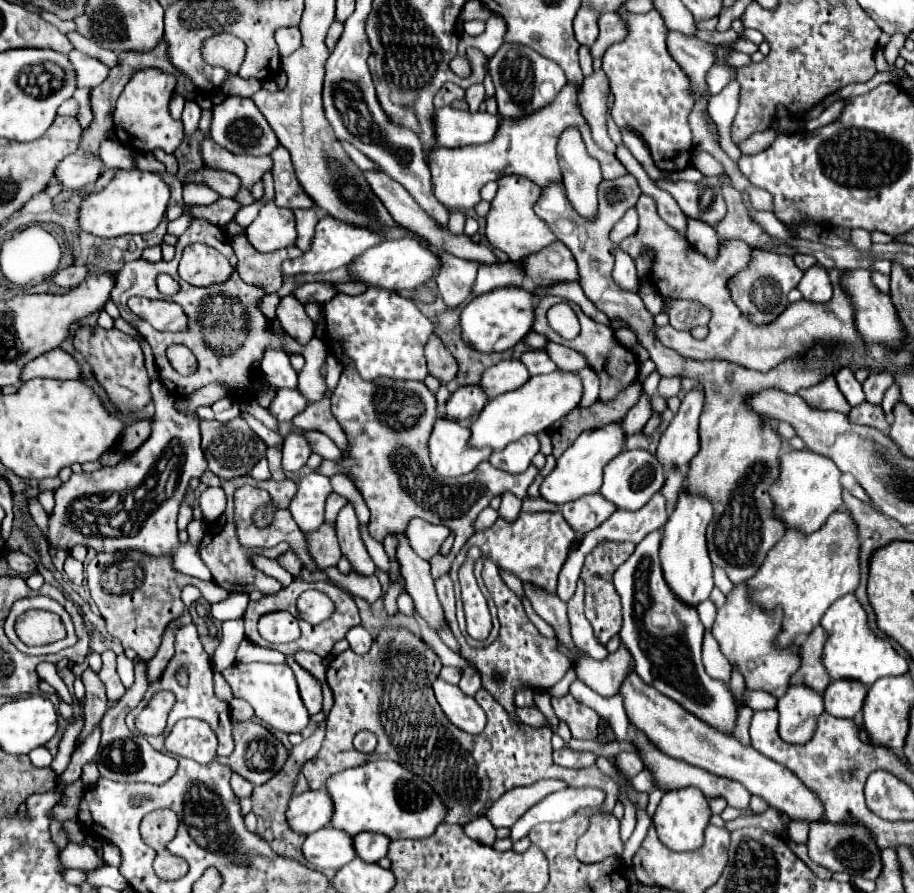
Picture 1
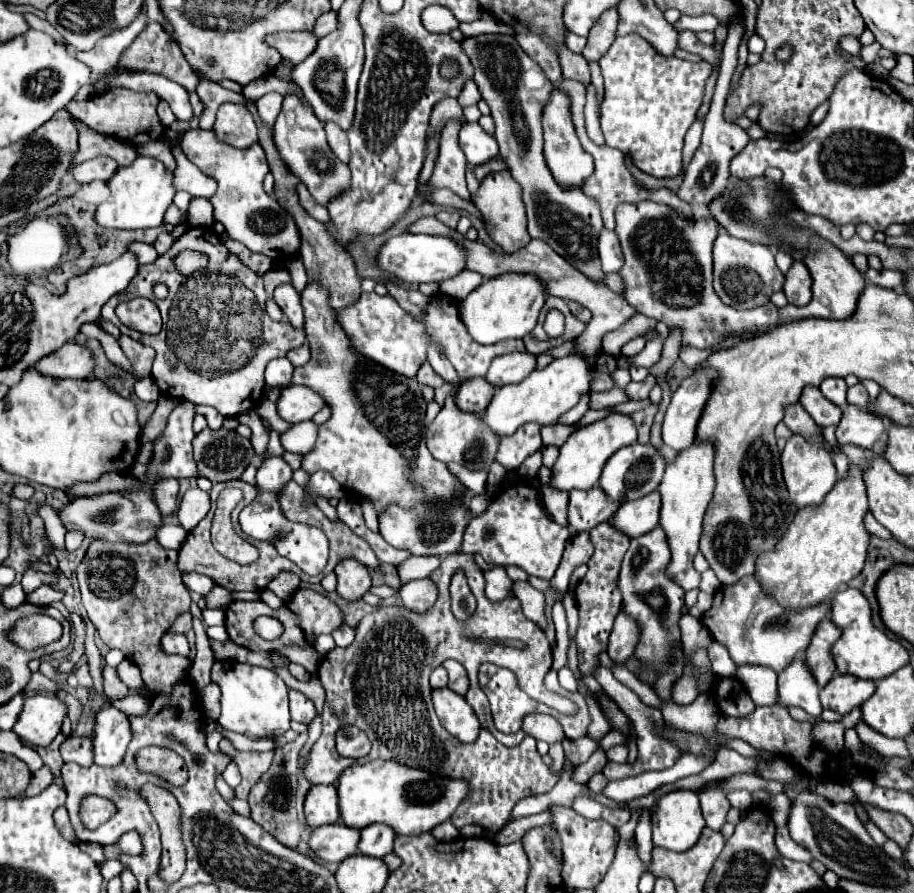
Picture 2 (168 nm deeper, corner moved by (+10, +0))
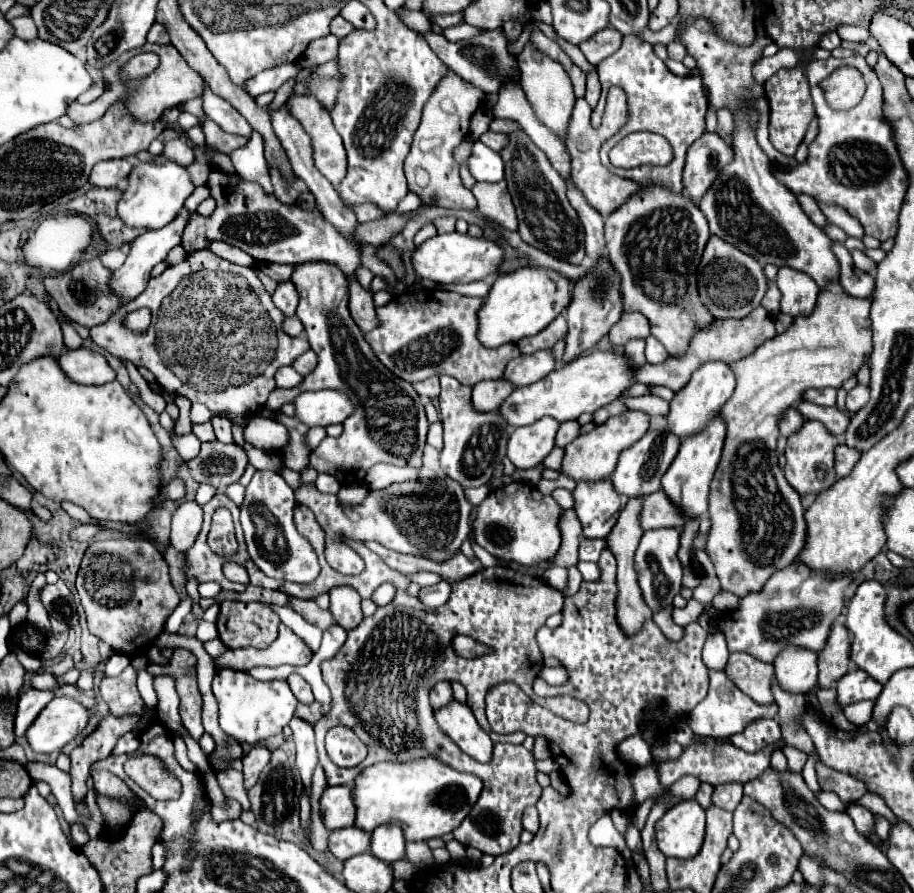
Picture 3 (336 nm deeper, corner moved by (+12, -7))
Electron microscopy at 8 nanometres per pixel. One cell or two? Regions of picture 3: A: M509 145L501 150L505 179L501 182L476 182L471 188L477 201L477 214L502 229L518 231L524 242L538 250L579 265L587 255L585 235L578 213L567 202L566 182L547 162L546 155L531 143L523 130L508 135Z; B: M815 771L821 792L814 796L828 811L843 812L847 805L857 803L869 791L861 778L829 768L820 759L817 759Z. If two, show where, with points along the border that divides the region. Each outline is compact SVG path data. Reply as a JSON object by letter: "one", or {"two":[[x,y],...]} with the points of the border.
{"A":{"two":[[505,179],[506,188],[516,214],[518,230]]},"B":{"two":[[821,790],[833,791],[846,806]]}}

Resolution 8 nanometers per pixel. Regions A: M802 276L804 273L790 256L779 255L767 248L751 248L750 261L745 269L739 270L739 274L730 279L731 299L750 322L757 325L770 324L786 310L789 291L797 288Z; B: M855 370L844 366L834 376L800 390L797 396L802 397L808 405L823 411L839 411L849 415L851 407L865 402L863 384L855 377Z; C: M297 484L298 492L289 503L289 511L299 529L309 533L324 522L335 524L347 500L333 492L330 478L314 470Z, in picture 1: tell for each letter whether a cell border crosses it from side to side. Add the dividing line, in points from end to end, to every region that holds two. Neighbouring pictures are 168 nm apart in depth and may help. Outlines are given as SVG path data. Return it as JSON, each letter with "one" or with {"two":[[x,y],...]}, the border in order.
{"A":"one","B":{"two":[[834,376],[833,379],[837,387],[851,406]]},"C":{"two":[[332,491],[327,496],[324,505],[325,521]]}}

